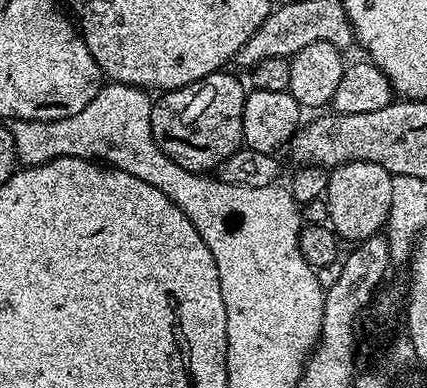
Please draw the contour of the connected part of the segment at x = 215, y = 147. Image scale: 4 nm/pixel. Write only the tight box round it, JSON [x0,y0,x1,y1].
[151,70,244,173]

